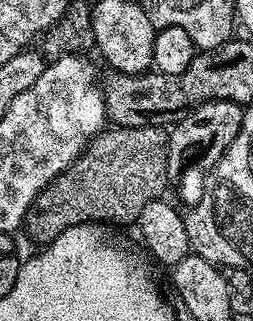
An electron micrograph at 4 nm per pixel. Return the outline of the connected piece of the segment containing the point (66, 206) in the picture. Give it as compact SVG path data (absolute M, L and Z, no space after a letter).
M111 126L95 135L86 144L79 159L64 173L56 176L43 191L38 194L36 201L26 211L24 220L24 232L37 245L51 243L64 229L80 227L83 225L103 225L109 219L116 223L137 224L140 212L144 205L148 205L154 199L161 199L167 193L168 184L168 135L160 127L116 127Z

